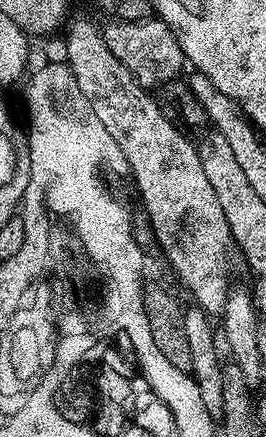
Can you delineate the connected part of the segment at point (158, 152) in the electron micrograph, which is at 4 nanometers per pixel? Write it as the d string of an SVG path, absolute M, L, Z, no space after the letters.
M76 19L71 23L72 20L67 24L68 36L64 39L65 45L68 46L66 62L78 81L80 96L87 99L94 117L102 121L106 133L110 133L110 137L115 141L117 152L121 156L124 154L125 161L132 166L132 175L136 178L136 187L140 190L152 231L172 262L173 269L188 286L188 291L192 294L191 302L205 315L219 316L226 305L230 290L228 250L233 250L234 244L226 213L222 213L222 205L218 205L218 197L214 197L214 189L210 189L210 181L206 181L197 144L192 144L184 136L187 134L167 119L157 100L134 78L130 69L126 69L126 65L122 65L122 61L118 61L118 57L110 53L104 40L104 32L99 26L95 27L88 19Z

